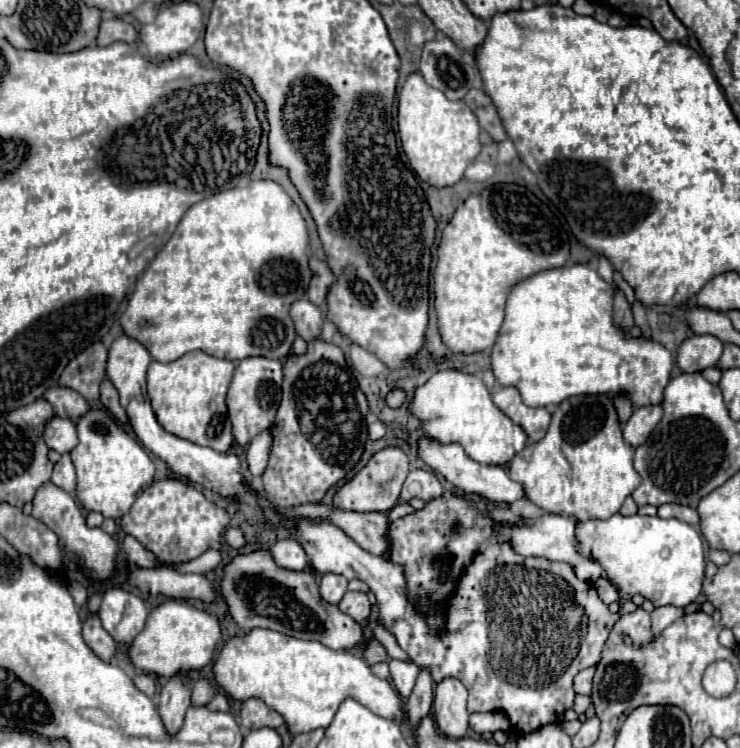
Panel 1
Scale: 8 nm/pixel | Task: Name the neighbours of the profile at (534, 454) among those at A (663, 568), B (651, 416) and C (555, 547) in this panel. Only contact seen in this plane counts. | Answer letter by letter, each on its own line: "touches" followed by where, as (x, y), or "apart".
A: touches (599, 518)
B: touches (624, 439)
C: touches (562, 514)

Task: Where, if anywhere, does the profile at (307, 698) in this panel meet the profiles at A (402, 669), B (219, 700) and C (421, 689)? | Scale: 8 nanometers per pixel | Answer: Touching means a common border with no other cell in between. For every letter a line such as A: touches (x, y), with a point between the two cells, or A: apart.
A: touches (396, 690)
B: touches (225, 693)
C: touches (405, 708)

